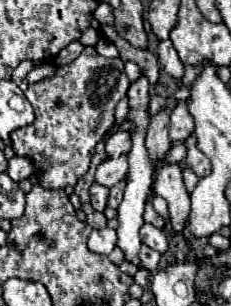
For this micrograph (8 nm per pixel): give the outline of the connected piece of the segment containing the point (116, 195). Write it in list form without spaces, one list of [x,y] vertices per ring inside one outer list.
[[[122,179],[120,183],[116,183],[112,189],[110,189],[110,197],[108,197],[108,207],[118,207],[120,201],[122,201],[122,193],[124,193],[124,187],[126,187],[126,179]]]

